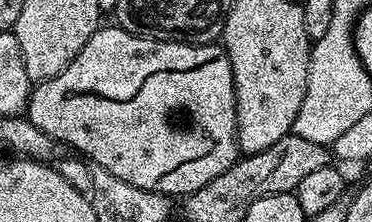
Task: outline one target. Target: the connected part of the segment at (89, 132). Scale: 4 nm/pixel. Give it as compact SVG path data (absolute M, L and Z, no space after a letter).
M120 26L113 28L98 27L91 38L87 38L87 46L79 50L76 58L55 78L40 81L29 93L27 118L43 134L51 134L58 142L68 146L74 153L80 154L86 161L96 167L115 174L115 178L123 178L131 186L139 190L162 192L170 198L184 198L195 190L207 186L211 178L219 178L223 170L227 170L239 158L237 146L237 107L235 106L235 90L231 62L227 58L224 47L220 43L181 44L178 40L152 40L150 36L136 36Z

